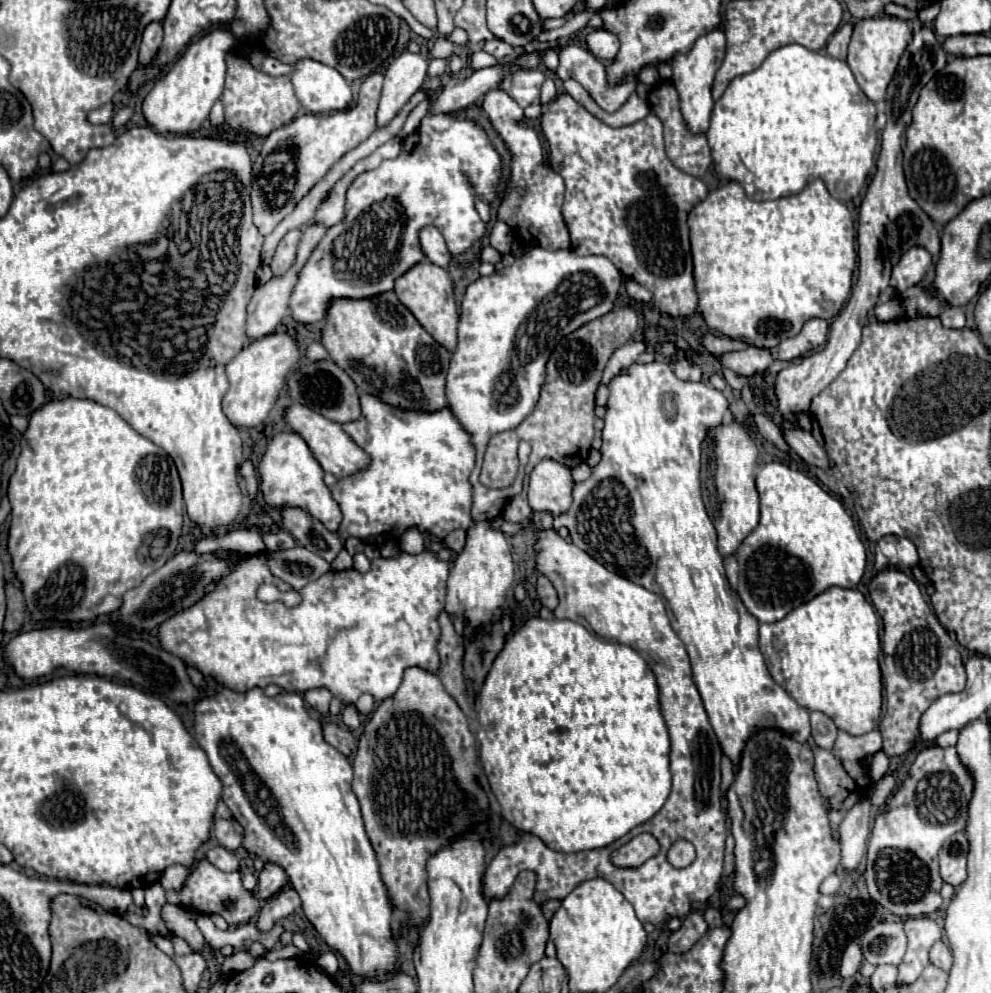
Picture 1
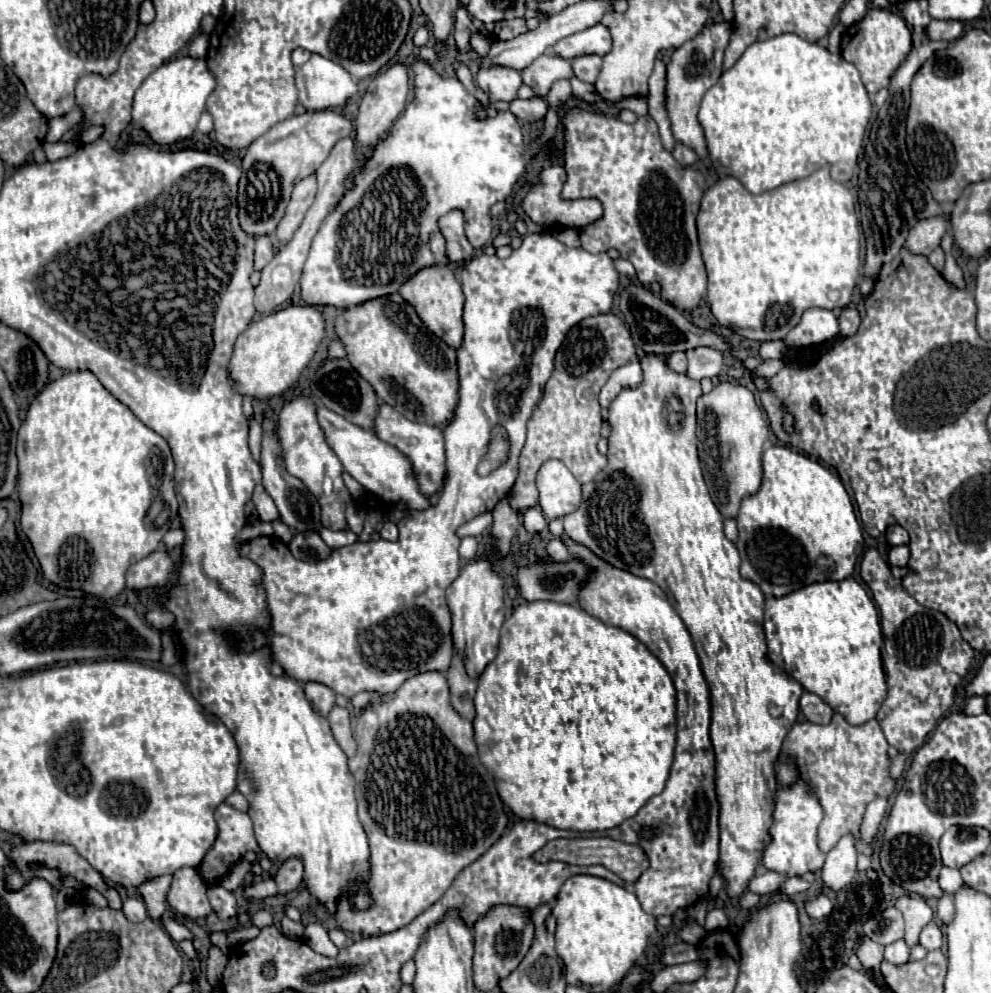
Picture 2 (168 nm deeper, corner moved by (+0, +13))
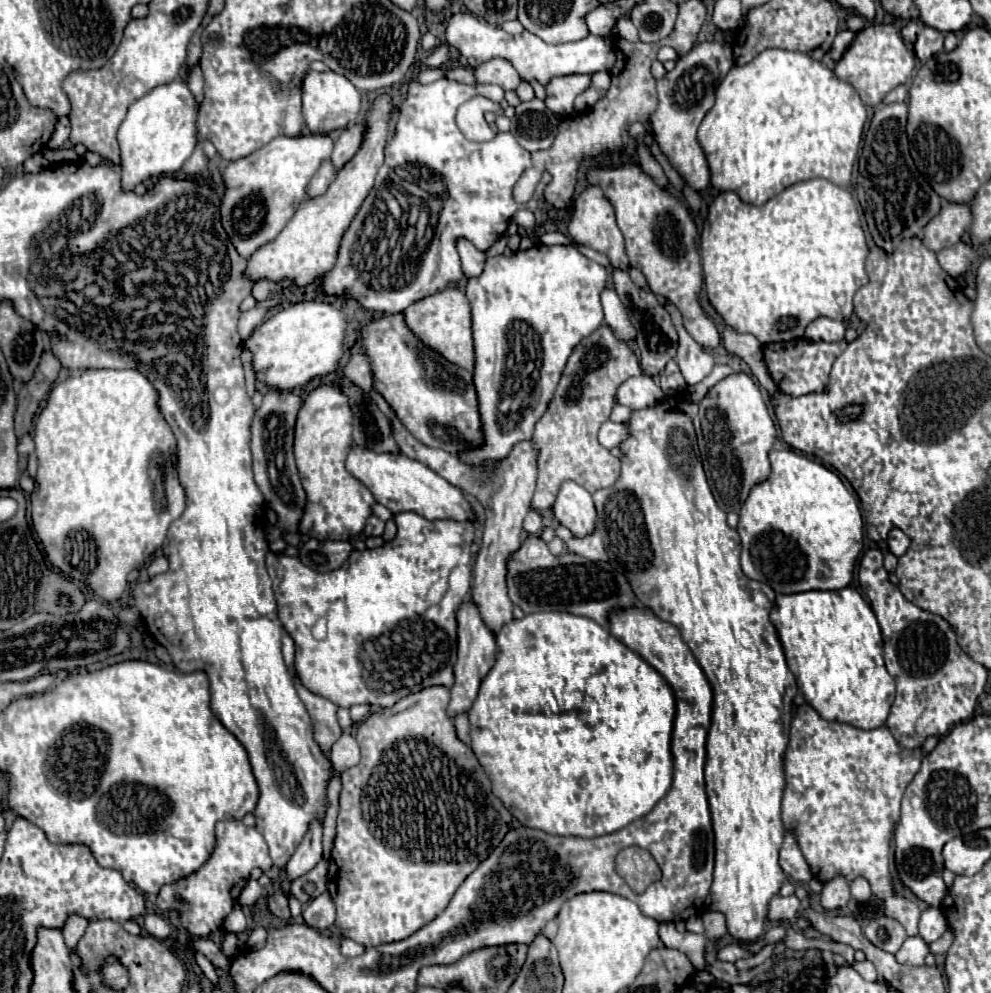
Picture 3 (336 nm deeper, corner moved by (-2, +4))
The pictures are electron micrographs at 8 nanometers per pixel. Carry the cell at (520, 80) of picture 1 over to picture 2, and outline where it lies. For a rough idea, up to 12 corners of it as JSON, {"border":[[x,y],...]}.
{"border":[[542,54],[522,70],[544,98],[556,80],[572,78],[570,60]]}

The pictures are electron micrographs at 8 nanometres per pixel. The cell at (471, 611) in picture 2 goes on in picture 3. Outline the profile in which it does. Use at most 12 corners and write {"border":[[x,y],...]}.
{"border":[[474,601],[458,621],[448,715],[468,711],[498,653]]}

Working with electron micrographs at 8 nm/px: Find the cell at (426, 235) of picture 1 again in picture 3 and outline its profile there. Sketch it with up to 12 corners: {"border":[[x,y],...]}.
{"border":[[468,239],[456,241],[466,277],[482,273],[486,255]]}

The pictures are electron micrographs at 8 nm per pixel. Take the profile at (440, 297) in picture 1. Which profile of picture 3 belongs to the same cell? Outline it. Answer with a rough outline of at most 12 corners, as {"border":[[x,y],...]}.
{"border":[[448,287],[404,309],[414,335],[472,371],[470,303]]}

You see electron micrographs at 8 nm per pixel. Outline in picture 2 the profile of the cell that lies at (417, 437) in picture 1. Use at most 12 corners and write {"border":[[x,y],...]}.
{"border":[[398,416],[376,420],[376,436],[396,444],[432,496],[446,474],[440,428]]}

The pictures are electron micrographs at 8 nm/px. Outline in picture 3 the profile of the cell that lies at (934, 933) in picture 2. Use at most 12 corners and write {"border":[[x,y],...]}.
{"border":[[928,907],[920,917],[920,937],[930,945],[946,929],[940,909]]}

